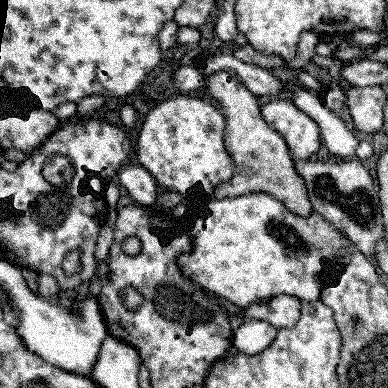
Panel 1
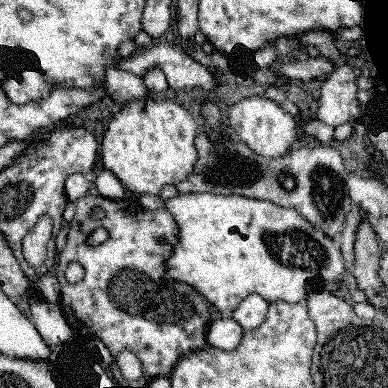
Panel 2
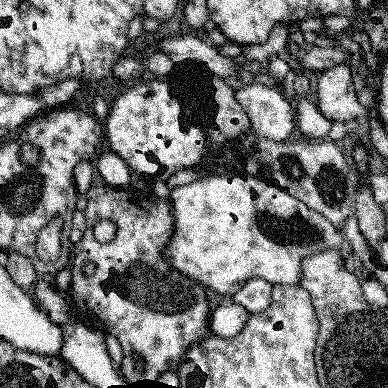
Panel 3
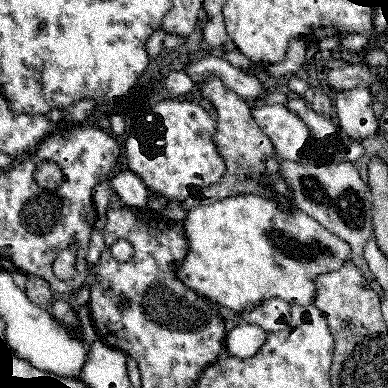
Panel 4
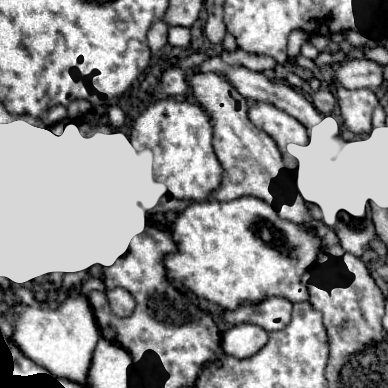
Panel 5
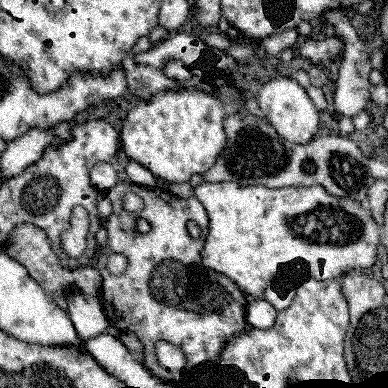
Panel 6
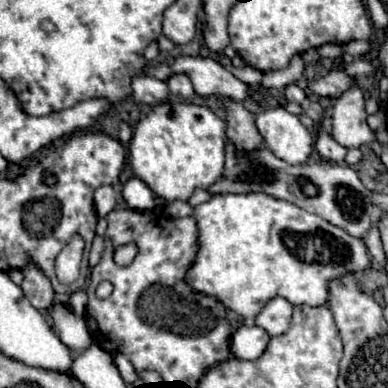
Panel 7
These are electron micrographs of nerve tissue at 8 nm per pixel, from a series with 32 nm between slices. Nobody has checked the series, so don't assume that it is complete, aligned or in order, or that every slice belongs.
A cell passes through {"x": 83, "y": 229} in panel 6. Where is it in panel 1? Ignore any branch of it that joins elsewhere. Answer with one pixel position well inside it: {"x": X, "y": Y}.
{"x": 71, "y": 263}

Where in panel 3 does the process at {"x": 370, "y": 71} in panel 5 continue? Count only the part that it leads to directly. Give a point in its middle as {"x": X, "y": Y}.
{"x": 318, "y": 59}

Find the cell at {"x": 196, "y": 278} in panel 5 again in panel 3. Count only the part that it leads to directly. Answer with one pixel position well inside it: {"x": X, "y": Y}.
{"x": 228, "y": 228}

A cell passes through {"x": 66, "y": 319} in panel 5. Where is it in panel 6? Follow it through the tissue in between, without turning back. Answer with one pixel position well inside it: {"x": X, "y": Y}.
{"x": 21, "y": 307}

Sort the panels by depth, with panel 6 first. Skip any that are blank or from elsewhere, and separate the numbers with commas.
6, 2, 7, 3, 4, 1, 5

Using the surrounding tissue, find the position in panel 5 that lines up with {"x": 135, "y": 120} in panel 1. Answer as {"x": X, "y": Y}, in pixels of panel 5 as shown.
{"x": 124, "y": 124}

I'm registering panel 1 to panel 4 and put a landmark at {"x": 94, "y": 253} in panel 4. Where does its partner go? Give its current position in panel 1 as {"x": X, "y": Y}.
{"x": 104, "y": 249}

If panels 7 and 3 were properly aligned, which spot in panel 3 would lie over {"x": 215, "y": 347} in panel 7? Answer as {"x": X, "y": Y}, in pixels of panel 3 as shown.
{"x": 197, "y": 325}

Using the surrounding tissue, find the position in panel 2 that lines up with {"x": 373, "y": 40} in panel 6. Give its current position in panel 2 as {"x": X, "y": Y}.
{"x": 361, "y": 65}

